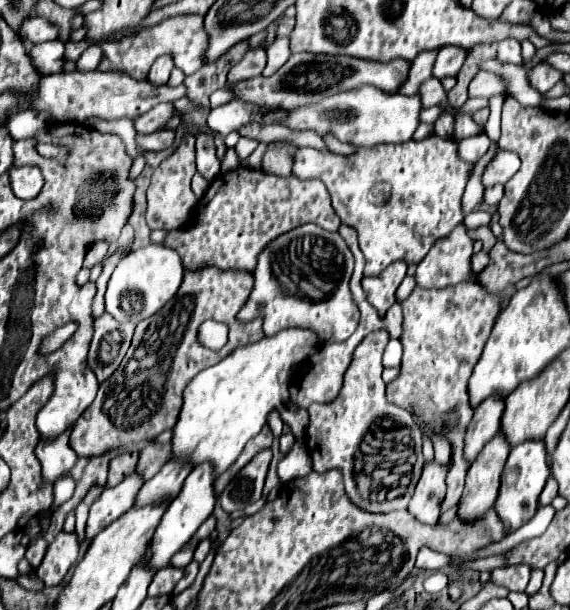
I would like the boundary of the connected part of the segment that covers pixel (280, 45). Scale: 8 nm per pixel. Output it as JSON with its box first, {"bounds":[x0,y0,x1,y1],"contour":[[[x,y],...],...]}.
{"bounds":[263,38,291,76],"contour":[[[275,38],[275,42],[267,48],[267,66],[263,70],[263,76],[271,76],[273,66],[287,62],[289,56],[291,56],[291,50],[287,46],[287,38]]]}

